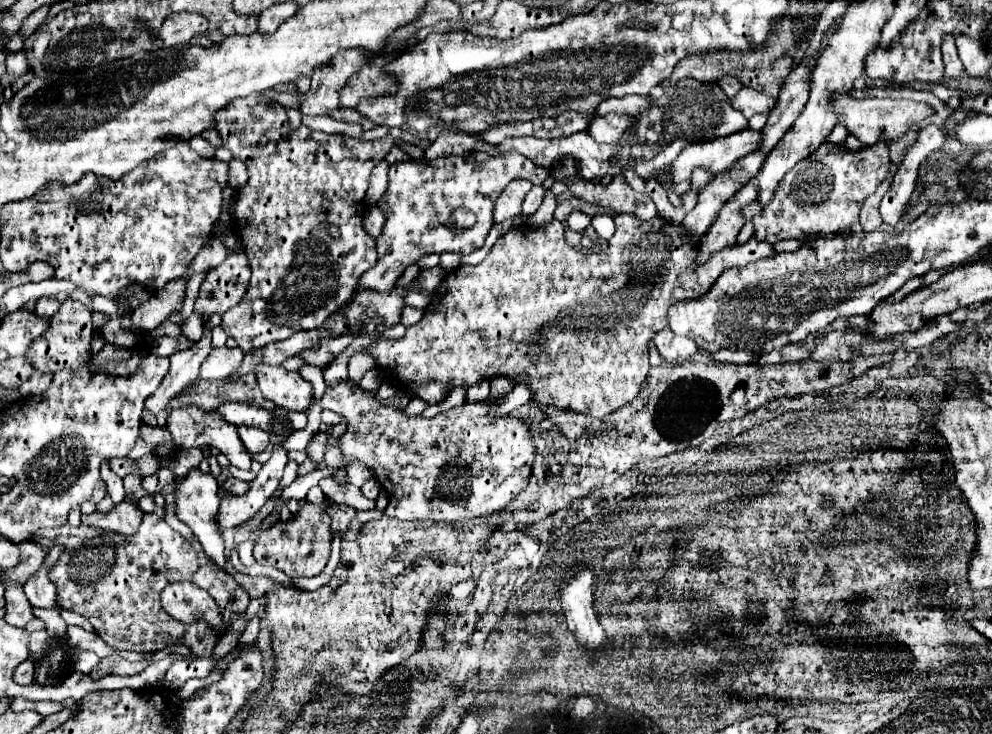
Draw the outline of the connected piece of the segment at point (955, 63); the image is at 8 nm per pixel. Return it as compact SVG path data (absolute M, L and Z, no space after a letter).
M945 36L945 42L943 42L941 50L943 50L943 62L945 62L945 76L959 78L963 74L963 64L961 64L959 54L957 54L955 38L953 36Z

